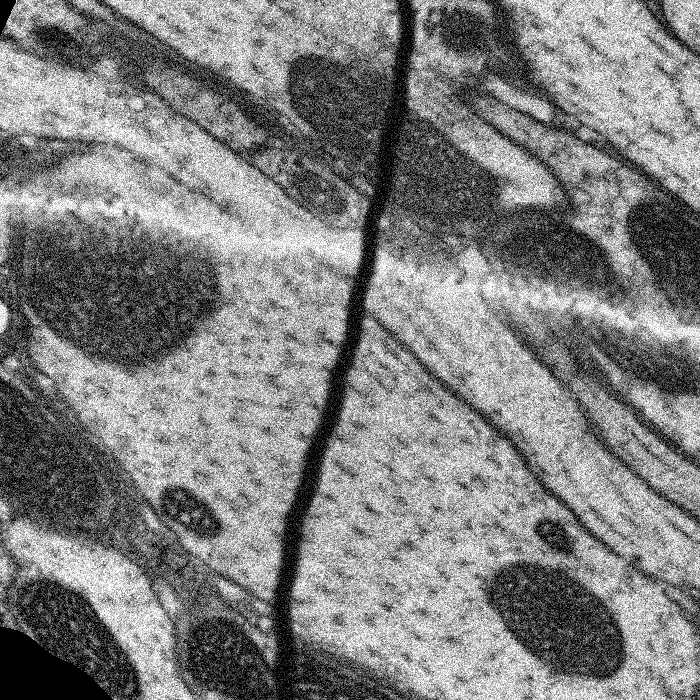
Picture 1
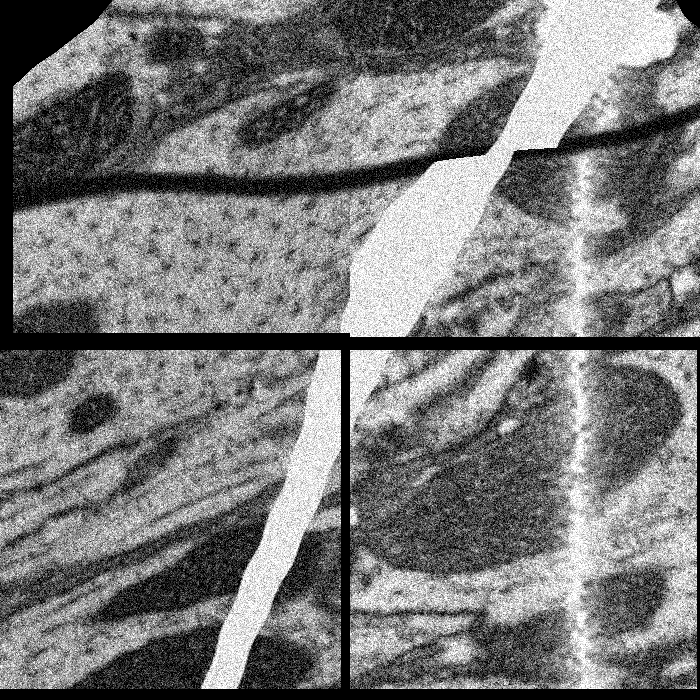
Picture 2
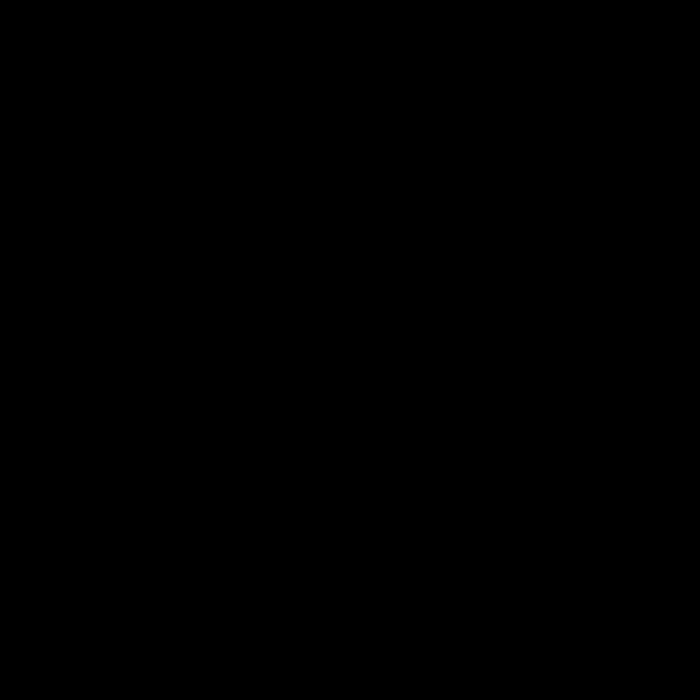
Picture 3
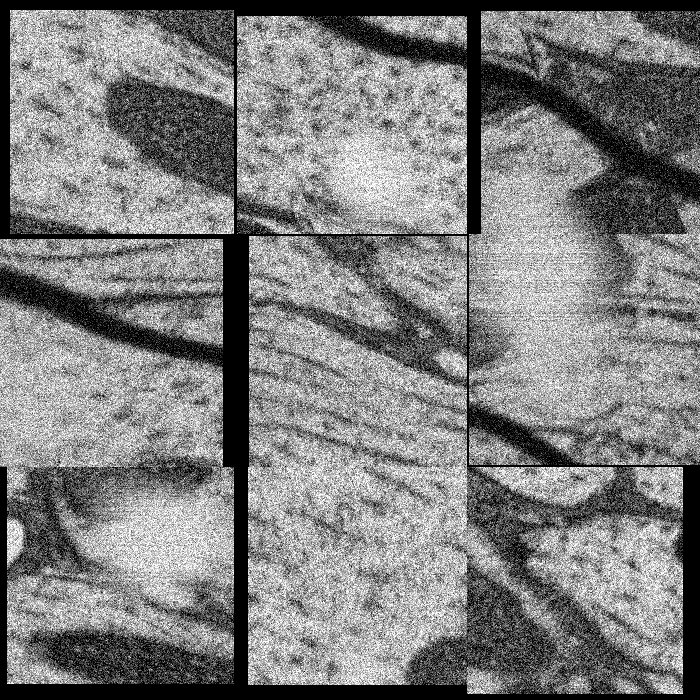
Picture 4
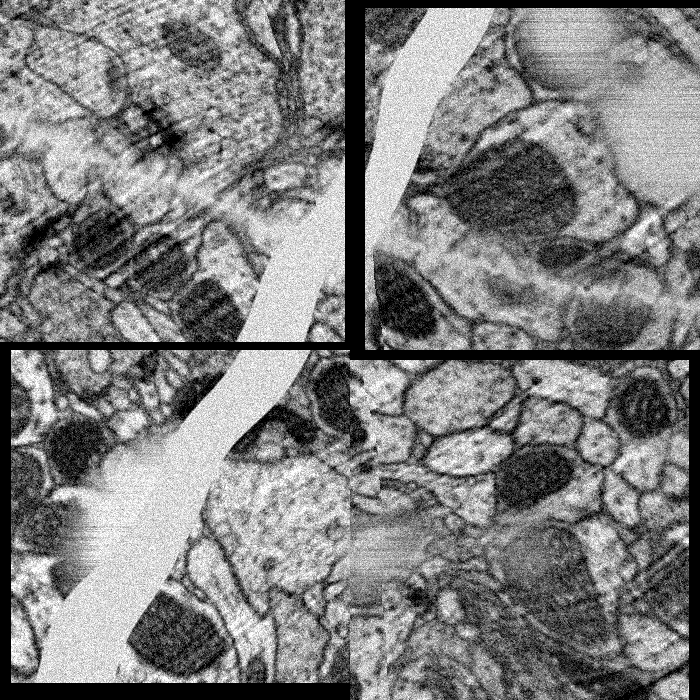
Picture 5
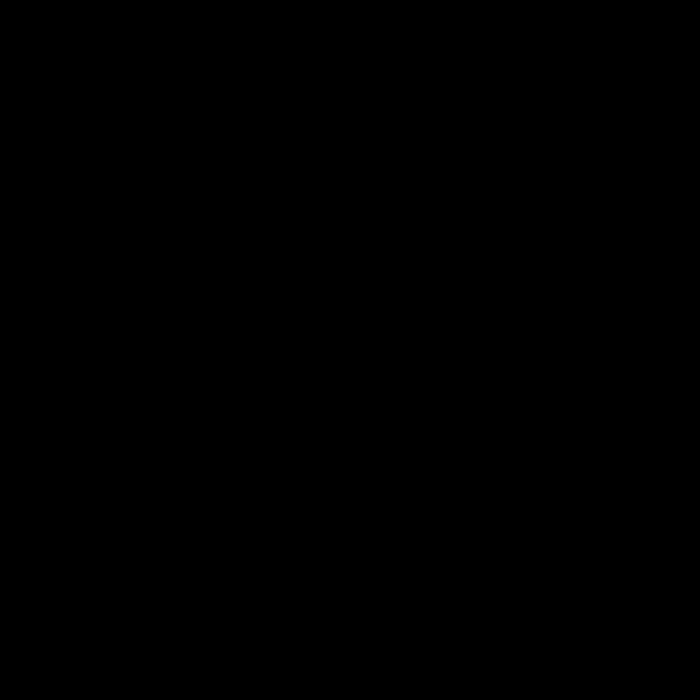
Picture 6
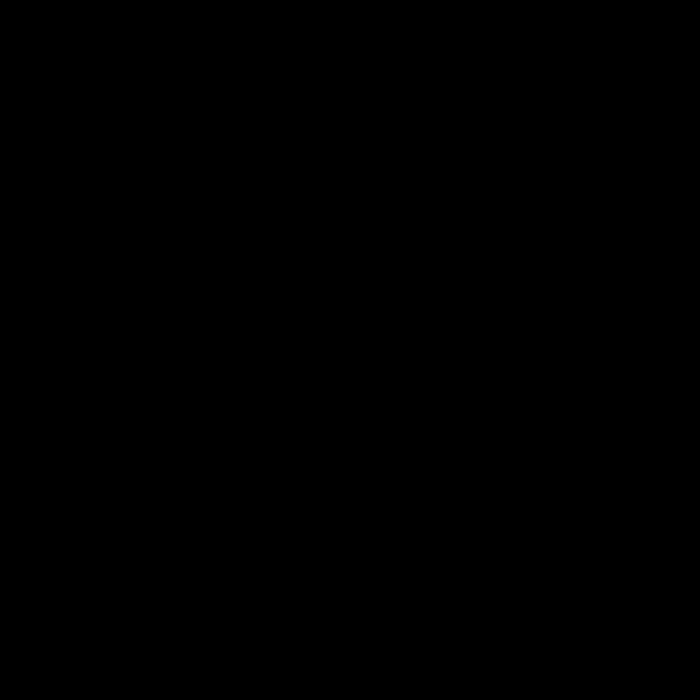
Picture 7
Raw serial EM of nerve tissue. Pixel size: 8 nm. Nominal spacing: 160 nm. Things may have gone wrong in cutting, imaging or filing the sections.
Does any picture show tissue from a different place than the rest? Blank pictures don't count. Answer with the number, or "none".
5

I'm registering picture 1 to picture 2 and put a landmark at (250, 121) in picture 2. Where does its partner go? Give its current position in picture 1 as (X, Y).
(268, 574)

